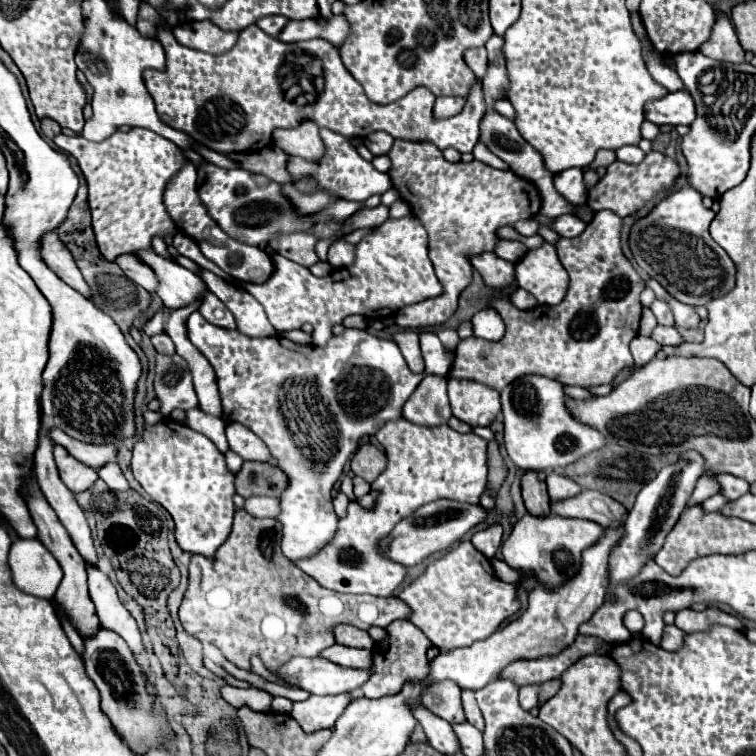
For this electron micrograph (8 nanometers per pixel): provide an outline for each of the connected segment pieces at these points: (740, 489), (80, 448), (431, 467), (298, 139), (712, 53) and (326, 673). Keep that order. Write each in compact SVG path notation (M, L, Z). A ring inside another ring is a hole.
M718 474L716 476L716 482L720 484L720 494L728 500L728 502L734 502L738 500L742 494L746 494L750 490L750 484L742 478L736 478L732 474Z
M50 426L48 430L50 430L48 432L50 440L54 444L64 446L76 460L80 460L82 464L88 464L90 468L98 470L102 464L106 464L106 462L110 462L110 460L116 458L116 448L112 444L86 444L86 442L70 438L60 428Z
M404 418L386 422L376 432L376 438L388 456L386 470L372 484L372 488L380 492L376 508L364 510L356 502L350 502L346 516L338 520L336 536L314 556L296 560L294 564L324 588L388 598L404 580L406 568L380 556L378 540L382 540L382 536L386 536L398 520L428 502L448 498L456 502L480 504L480 496L488 484L488 442L472 432L458 434L448 426L418 426Z
M310 120L302 122L294 130L276 130L274 144L292 156L300 156L306 160L322 158L319 127Z
M720 14L718 22L712 28L710 38L700 46L700 52L708 58L724 60L724 62L744 62L744 50L738 44L736 32L726 14Z
M316 656L316 658L294 658L286 662L276 670L276 676L280 676L290 686L302 688L310 694L334 696L362 686L366 682L366 676L370 676L370 672L344 668Z

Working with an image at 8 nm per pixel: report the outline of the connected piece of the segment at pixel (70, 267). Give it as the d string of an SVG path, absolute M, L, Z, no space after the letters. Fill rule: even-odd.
M48 232L46 236L42 236L40 240L40 254L42 260L50 266L50 270L60 276L68 286L72 286L78 292L84 292L84 296L90 296L88 284L84 282L78 266L74 264L74 258L70 256L70 252L66 252L66 246L58 240L56 232Z

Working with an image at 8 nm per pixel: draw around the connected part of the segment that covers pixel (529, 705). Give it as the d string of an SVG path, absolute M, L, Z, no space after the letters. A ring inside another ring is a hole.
M526 686L520 690L520 706L524 710L532 710L538 702L538 686Z

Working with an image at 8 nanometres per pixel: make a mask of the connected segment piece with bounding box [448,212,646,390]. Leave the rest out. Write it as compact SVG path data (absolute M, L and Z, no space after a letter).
M596 212L580 236L560 236L556 242L558 258L570 276L564 300L556 306L518 310L506 296L492 298L492 308L506 324L504 338L498 342L460 340L458 360L454 360L448 376L474 380L496 390L522 374L540 374L570 386L612 384L620 370L634 364L628 344L638 334L640 292L646 286L622 254L620 228L620 216Z

